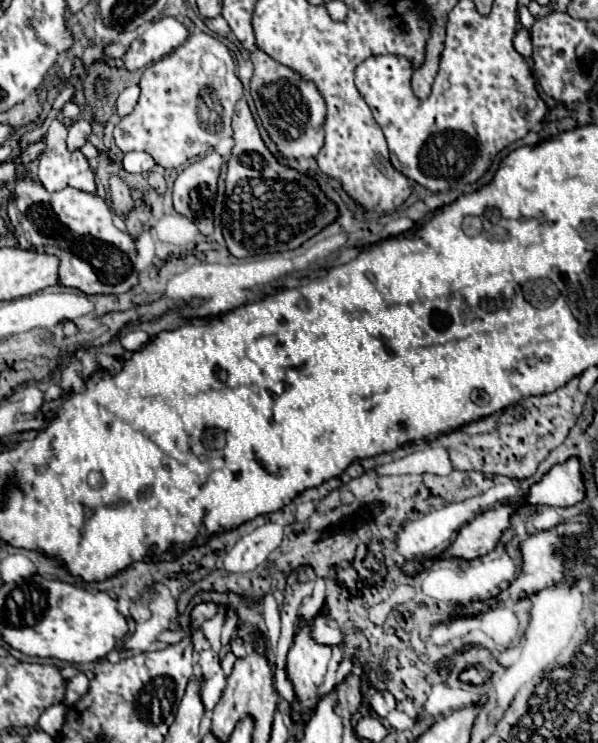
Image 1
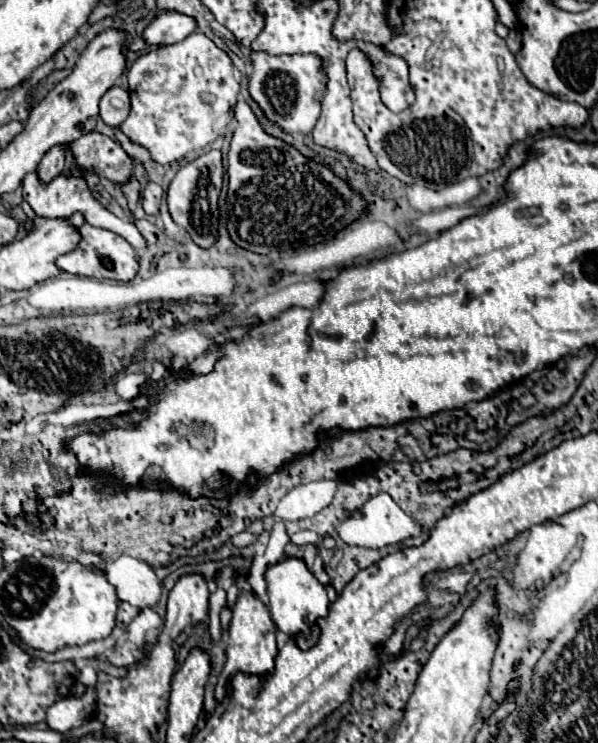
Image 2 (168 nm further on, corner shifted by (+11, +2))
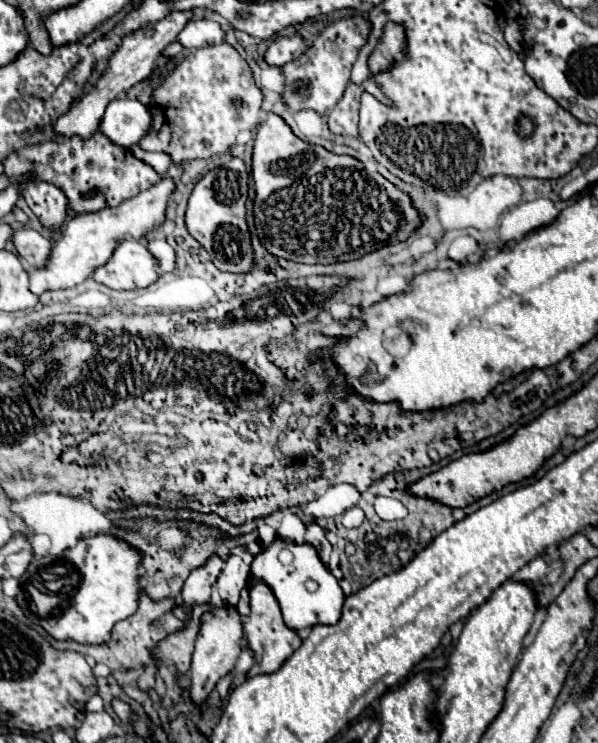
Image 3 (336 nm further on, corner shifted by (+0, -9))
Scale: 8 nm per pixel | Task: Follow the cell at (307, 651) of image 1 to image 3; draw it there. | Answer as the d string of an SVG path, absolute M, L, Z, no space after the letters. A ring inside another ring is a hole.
M276 537L270 549L262 549L262 553L254 557L252 575L262 583L266 583L276 595L286 627L300 631L320 623L330 623L330 625L338 623L342 613L344 593L336 577L320 563L320 557L316 555L314 547L308 547L306 543L288 545L280 537Z

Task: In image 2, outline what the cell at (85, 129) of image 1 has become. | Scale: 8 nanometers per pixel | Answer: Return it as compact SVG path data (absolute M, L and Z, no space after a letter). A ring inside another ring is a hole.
M53 146L43 160L37 166L37 178L43 184L49 184L55 176L59 176L63 172L65 166L65 156L67 156L67 148L65 146Z

